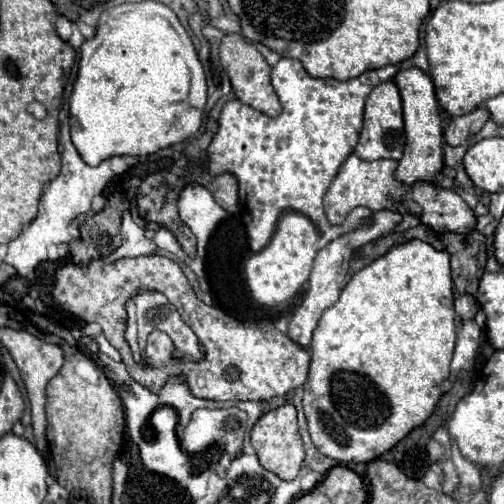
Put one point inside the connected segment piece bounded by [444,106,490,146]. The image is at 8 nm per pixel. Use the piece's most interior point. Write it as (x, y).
(458, 130)

